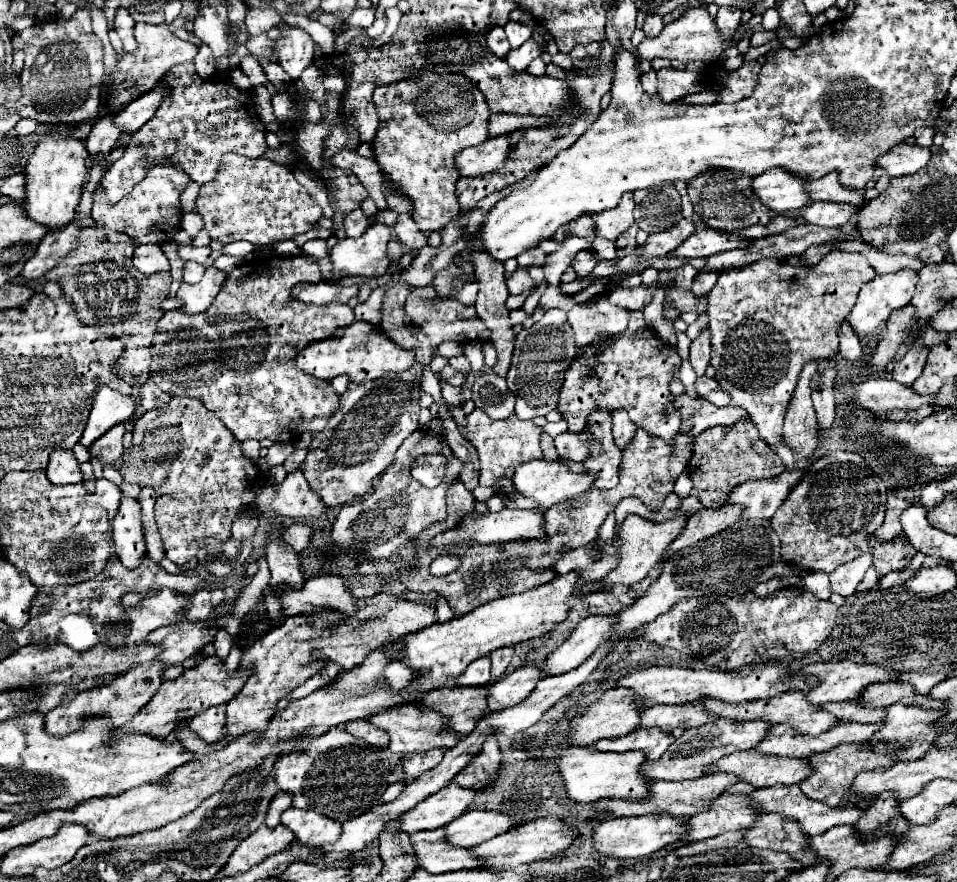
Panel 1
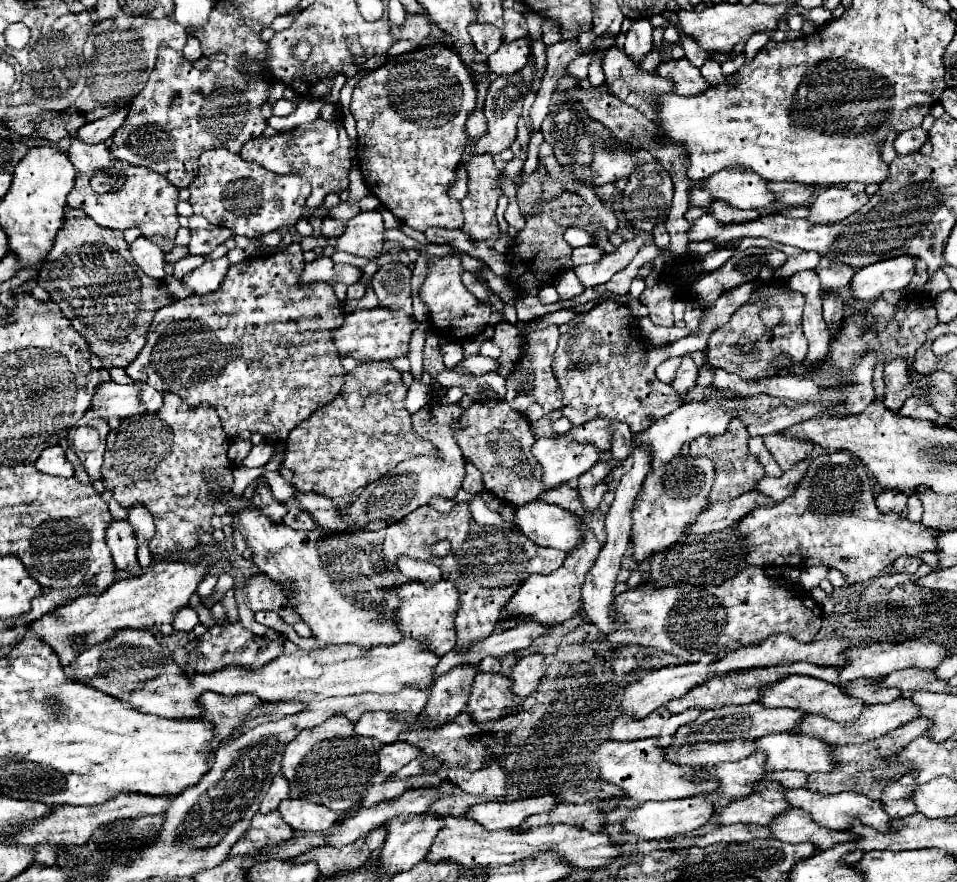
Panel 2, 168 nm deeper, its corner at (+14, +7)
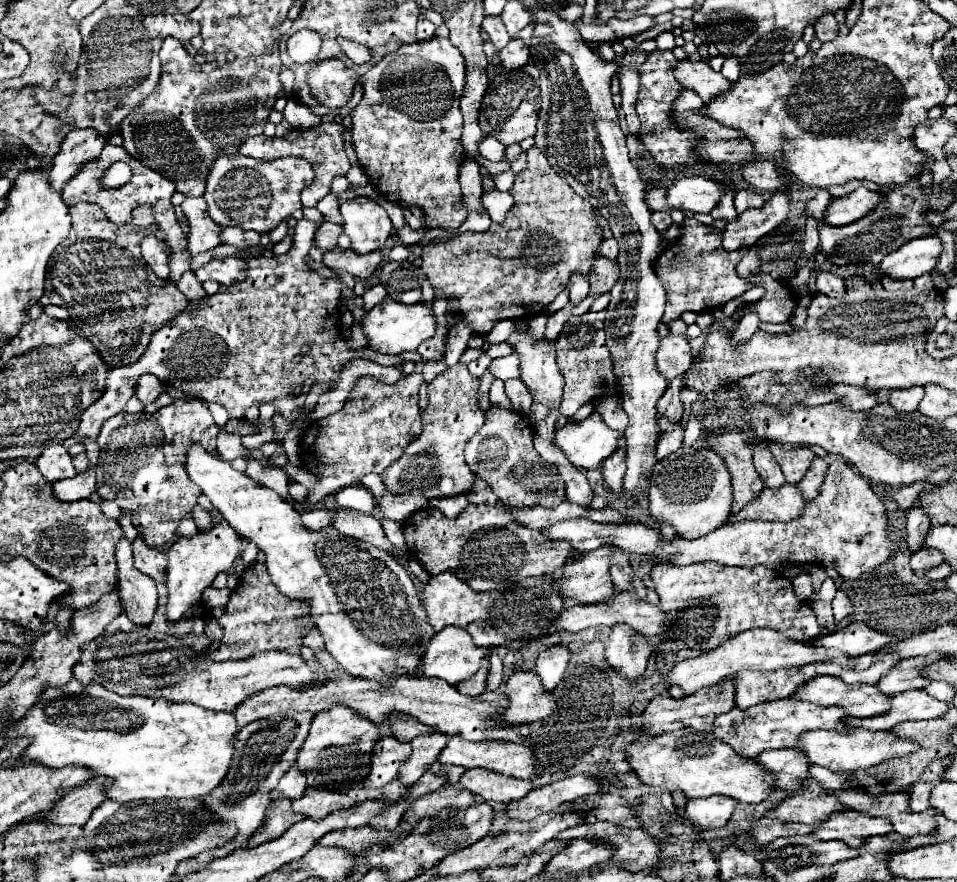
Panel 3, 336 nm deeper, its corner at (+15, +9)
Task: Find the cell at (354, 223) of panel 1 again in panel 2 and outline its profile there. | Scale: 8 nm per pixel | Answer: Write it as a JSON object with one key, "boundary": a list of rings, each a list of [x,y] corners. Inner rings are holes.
{"boundary":[[[322,218],[322,236],[340,236],[344,232],[346,224],[342,220],[336,220],[336,218]]]}

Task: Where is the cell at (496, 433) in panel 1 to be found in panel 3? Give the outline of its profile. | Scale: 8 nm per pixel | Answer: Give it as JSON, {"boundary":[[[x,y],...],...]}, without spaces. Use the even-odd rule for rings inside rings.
{"boundary":[[[491,406],[485,416],[485,424],[465,446],[465,460],[473,474],[485,480],[507,506],[555,508],[565,502],[565,480],[553,464],[537,454],[529,418],[499,406]]]}

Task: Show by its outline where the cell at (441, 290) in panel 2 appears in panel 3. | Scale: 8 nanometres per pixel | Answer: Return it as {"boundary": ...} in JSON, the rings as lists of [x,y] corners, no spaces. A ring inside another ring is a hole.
{"boundary":[[[535,146],[527,152],[525,170],[515,174],[509,194],[515,204],[507,212],[505,222],[491,224],[487,232],[463,232],[451,240],[423,248],[421,268],[433,290],[437,294],[457,296],[463,320],[477,334],[487,334],[499,320],[505,318],[533,318],[545,312],[547,304],[563,292],[571,274],[589,274],[595,248],[603,240],[603,230],[593,216],[593,206],[571,190],[571,186],[549,166],[545,154]]]}

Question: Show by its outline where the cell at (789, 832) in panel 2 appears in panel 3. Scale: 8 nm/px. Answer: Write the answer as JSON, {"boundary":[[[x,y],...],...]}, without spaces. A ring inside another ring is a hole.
{"boundary":[[[845,810],[845,812],[837,812],[831,814],[829,820],[819,822],[819,828],[813,832],[813,836],[817,836],[819,840],[841,840],[851,848],[861,848],[861,844],[871,838],[871,836],[887,836],[893,832],[893,824],[887,818],[875,818],[875,816],[867,816],[855,810]]]}

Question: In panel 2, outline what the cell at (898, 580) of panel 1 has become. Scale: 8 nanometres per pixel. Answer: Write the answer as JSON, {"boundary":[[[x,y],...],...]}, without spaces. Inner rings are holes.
{"boundary":[[[902,556],[898,560],[894,560],[894,566],[890,566],[890,572],[906,572],[906,574],[914,574],[920,566],[920,558],[916,556]]]}

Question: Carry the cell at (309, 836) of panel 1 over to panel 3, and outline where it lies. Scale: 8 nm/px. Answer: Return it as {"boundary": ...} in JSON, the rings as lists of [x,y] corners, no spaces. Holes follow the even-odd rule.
{"boundary":[[[309,788],[303,794],[303,798],[293,800],[293,812],[303,814],[303,816],[313,818],[313,820],[321,820],[327,814],[331,814],[333,810],[349,808],[349,806],[355,806],[355,804],[357,804],[357,800],[351,798],[351,796],[347,796],[347,794],[333,792],[333,790]]]}

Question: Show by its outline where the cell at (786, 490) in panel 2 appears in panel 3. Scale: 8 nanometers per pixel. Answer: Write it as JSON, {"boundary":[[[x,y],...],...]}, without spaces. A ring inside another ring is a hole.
{"boundary":[[[815,456],[815,460],[811,462],[811,468],[807,470],[805,478],[797,484],[797,486],[803,490],[803,494],[805,494],[807,500],[817,498],[817,492],[819,492],[819,488],[821,488],[821,482],[825,480],[825,470],[827,470],[827,468],[829,468],[827,462],[825,462],[823,458]]]}

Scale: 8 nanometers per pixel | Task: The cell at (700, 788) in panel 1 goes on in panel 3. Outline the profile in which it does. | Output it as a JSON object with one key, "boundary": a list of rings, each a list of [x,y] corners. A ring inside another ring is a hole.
{"boundary":[[[783,748],[783,750],[765,750],[759,758],[773,776],[777,776],[775,788],[785,792],[801,790],[801,782],[809,778],[809,758],[801,754],[797,748]]]}

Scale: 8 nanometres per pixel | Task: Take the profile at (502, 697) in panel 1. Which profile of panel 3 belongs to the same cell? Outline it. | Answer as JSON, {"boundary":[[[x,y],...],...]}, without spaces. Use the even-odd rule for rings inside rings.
{"boundary":[[[553,646],[539,654],[533,672],[543,680],[543,686],[547,690],[553,690],[561,682],[565,668],[569,666],[569,660],[571,652],[565,646]]]}

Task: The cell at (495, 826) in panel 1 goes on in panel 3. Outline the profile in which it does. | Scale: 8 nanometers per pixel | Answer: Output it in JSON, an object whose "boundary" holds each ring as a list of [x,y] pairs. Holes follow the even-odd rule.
{"boundary":[[[577,774],[541,788],[533,788],[523,800],[511,802],[507,816],[517,820],[533,820],[539,814],[551,812],[565,802],[575,802],[577,798],[597,794],[601,790],[601,780],[591,774]]]}

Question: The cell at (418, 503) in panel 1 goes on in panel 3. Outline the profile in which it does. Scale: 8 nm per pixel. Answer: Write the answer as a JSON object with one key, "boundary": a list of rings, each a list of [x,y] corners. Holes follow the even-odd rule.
{"boundary":[[[457,364],[453,368],[447,368],[443,374],[439,374],[431,384],[427,384],[429,392],[429,406],[421,412],[421,434],[405,446],[403,456],[389,466],[381,474],[386,488],[393,494],[409,492],[417,482],[425,490],[425,498],[435,496],[457,496],[463,492],[469,492],[475,474],[469,470],[463,448],[465,442],[481,428],[485,422],[485,412],[479,408],[479,378],[471,376],[467,366]]]}

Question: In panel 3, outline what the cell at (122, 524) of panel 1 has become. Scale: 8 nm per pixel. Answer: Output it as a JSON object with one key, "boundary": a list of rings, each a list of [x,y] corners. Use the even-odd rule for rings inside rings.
{"boundary":[[[127,538],[117,544],[117,568],[119,568],[119,596],[123,610],[131,622],[147,626],[153,620],[157,608],[155,582],[133,566],[131,542]]]}

